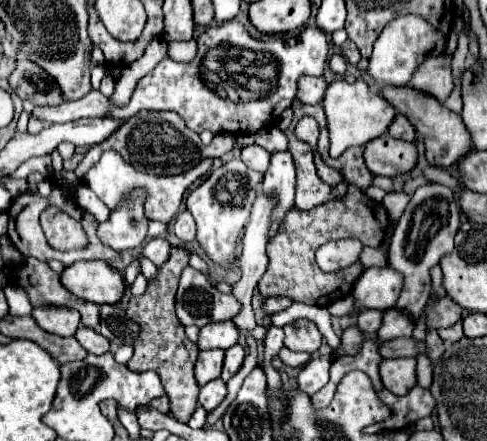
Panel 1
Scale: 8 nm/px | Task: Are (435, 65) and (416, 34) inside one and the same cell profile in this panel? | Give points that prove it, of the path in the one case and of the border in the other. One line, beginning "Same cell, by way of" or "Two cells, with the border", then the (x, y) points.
Two cells, with the border (406, 85), (413, 79), (414, 70), (424, 60), (427, 60), (429, 55), (440, 55), (444, 52)

